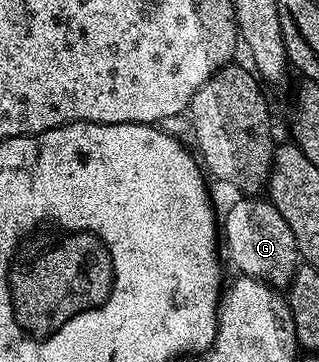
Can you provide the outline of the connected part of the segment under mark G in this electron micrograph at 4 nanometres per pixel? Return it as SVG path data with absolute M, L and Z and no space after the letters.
M236 198L228 208L228 213L222 216L222 244L228 247L228 256L232 259L232 264L245 276L253 276L255 280L260 280L263 284L271 284L277 290L287 289L296 277L296 269L301 267L302 257L294 230L286 226L286 218L278 214L278 210L273 206L272 201L267 198Z

